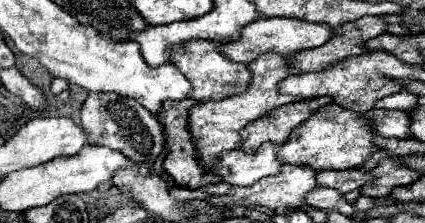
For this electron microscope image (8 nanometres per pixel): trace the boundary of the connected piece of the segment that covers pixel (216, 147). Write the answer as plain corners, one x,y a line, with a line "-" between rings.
269,52
269,54
261,56
261,60
255,60
255,64
249,64
249,70
253,72
253,84
249,84
249,88
243,94
227,96
225,100
217,100
217,102
215,100
199,102
197,106
193,106
189,110
189,128
199,142
197,150
199,150
199,160
203,164
213,166
219,160
221,152
229,152
229,150
239,148
241,142
243,142
241,130
247,124
267,116
269,112
273,112
279,106
303,100
299,96
287,96
287,94
279,92
279,82
281,80
285,80
287,76
299,74
299,70
295,70
291,66
287,56
281,56
277,52

